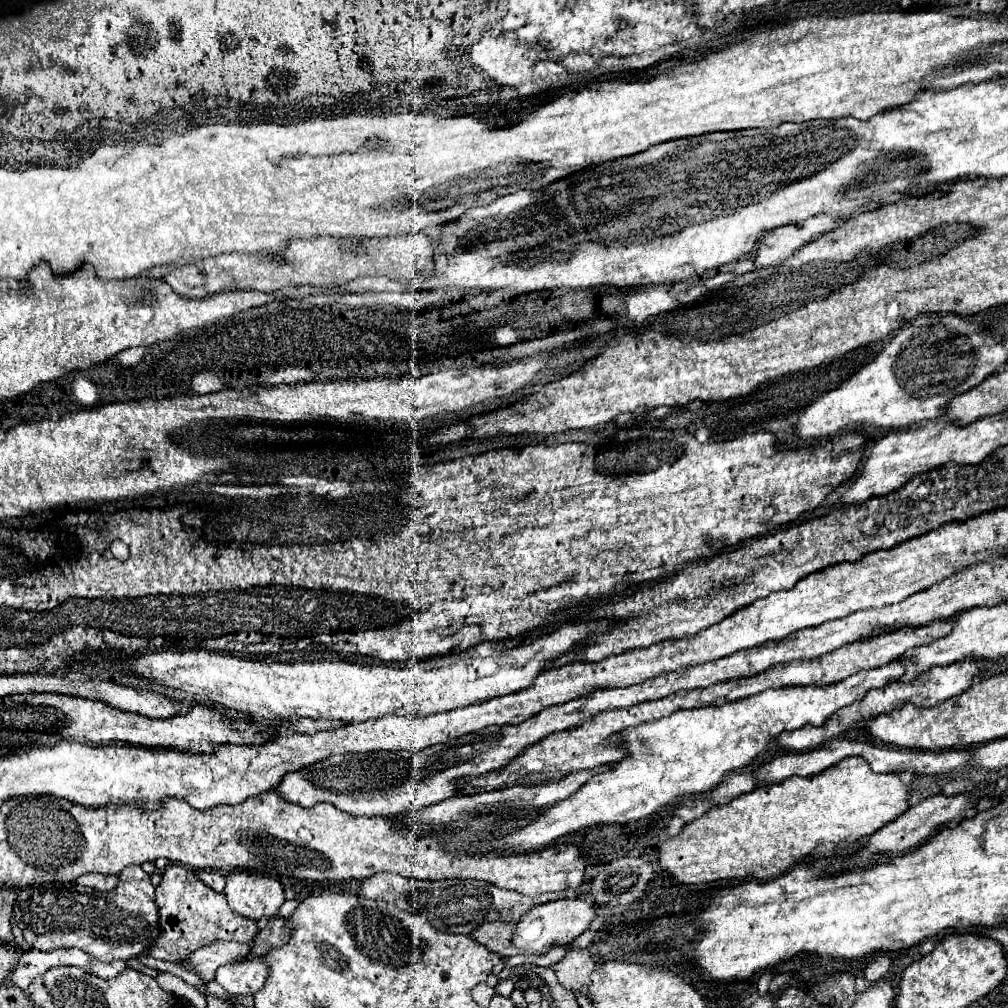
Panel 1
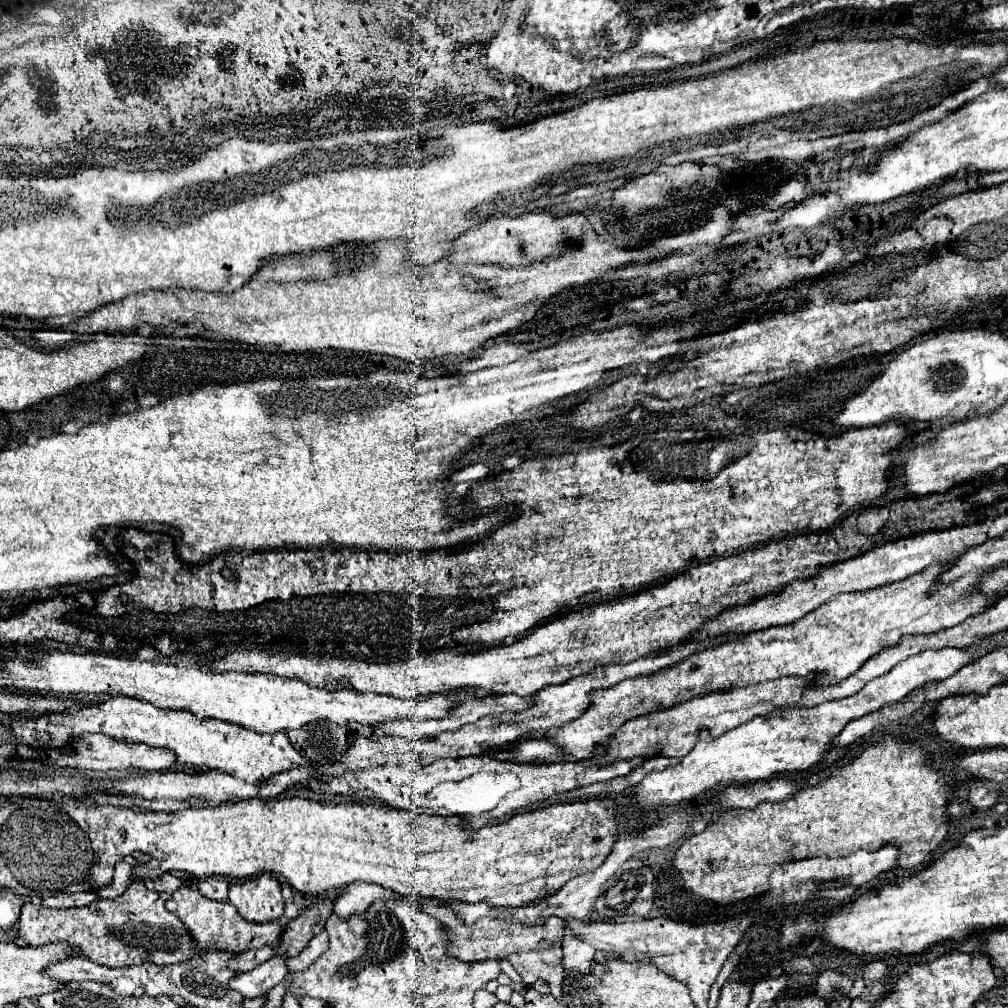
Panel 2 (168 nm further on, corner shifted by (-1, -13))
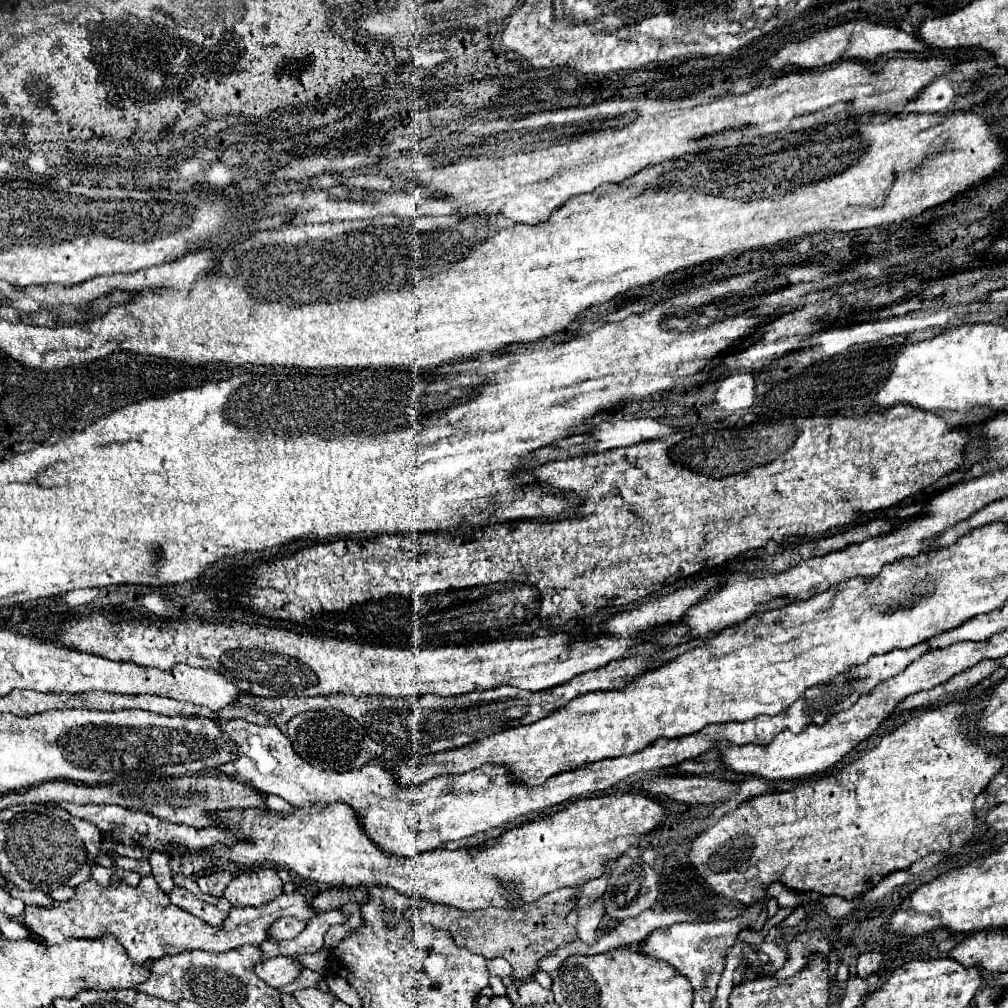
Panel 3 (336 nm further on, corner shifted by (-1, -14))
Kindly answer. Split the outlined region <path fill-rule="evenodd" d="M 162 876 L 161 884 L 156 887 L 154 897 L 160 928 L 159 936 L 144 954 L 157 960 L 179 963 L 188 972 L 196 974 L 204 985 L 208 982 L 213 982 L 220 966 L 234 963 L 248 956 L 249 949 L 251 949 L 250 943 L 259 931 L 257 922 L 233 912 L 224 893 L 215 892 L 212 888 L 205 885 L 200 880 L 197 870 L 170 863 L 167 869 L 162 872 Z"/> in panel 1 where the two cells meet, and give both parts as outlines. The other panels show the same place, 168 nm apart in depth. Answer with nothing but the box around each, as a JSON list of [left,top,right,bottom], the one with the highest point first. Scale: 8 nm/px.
[[144,863,259,963],[179,942,251,985]]

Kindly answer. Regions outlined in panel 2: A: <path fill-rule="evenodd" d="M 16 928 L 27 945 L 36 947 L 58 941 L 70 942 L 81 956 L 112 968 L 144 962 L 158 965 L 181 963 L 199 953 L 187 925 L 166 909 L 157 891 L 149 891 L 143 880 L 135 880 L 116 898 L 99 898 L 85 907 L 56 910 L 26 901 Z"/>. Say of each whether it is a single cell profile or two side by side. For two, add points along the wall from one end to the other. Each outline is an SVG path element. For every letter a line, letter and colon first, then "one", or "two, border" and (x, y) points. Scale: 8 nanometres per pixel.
A: one

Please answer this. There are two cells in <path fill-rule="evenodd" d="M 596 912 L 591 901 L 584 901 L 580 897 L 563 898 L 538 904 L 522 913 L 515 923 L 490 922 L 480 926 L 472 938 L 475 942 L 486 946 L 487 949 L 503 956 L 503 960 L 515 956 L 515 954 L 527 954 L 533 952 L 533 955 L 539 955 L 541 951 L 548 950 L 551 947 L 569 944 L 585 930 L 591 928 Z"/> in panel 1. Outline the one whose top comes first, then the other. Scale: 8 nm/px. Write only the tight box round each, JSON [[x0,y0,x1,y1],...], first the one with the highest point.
[[511,896,595,955],[472,923,527,960]]

